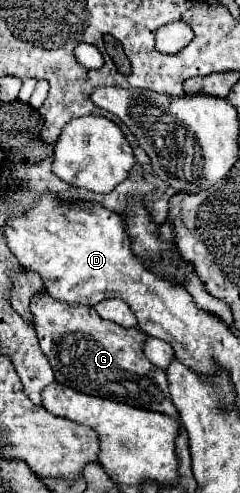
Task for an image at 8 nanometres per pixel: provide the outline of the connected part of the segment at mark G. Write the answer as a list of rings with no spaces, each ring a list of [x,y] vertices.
[[[48,294],[32,298],[30,310],[36,320],[40,348],[56,374],[56,382],[90,396],[178,418],[178,410],[170,400],[164,370],[152,366],[144,356],[142,348],[148,336],[142,330],[122,328],[114,322],[102,320],[92,306],[68,306],[56,302]]]

